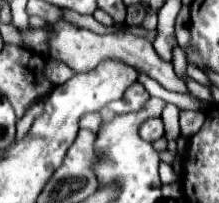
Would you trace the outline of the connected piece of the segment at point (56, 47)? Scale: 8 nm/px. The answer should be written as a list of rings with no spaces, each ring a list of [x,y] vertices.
[[[57,21],[57,27],[55,27],[55,33],[53,37],[49,37],[49,53],[67,63],[75,73],[85,73],[85,71],[91,71],[99,65],[99,61],[103,59],[121,59],[125,61],[127,65],[133,65],[135,69],[139,69],[141,73],[149,75],[151,79],[155,79],[161,87],[165,87],[167,91],[173,91],[173,93],[183,93],[183,95],[191,95],[187,85],[175,75],[173,71],[173,63],[167,63],[163,61],[157,51],[153,49],[153,45],[143,39],[143,37],[135,37],[135,35],[129,35],[129,33],[109,33],[109,35],[97,35],[89,29],[81,29],[77,25],[71,25],[71,23],[65,23],[65,21]]]

